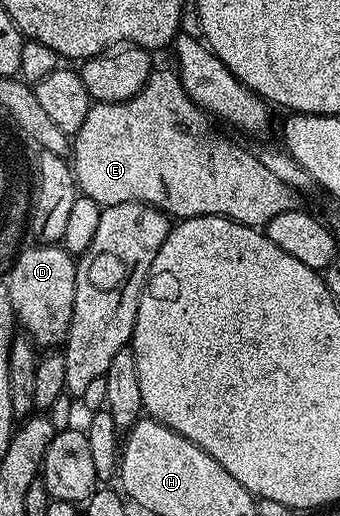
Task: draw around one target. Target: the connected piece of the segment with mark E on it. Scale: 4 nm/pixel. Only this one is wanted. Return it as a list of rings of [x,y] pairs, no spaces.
[[[163,68],[160,72],[159,69],[152,71],[147,85],[136,96],[129,98],[125,102],[92,103],[89,114],[85,114],[85,122],[81,122],[81,130],[74,133],[73,136],[73,157],[75,156],[75,160],[73,159],[73,171],[78,191],[84,196],[93,198],[93,202],[97,202],[103,208],[117,206],[121,202],[137,202],[138,204],[148,204],[151,208],[157,208],[160,212],[167,213],[168,217],[174,218],[176,221],[197,218],[198,216],[224,216],[230,220],[236,220],[238,224],[244,224],[250,228],[258,228],[260,230],[266,229],[267,224],[273,218],[277,218],[277,214],[285,214],[285,210],[299,208],[301,204],[299,202],[299,199],[301,199],[300,193],[295,191],[293,186],[287,186],[276,175],[272,175],[268,167],[264,167],[258,161],[256,153],[252,149],[242,148],[241,145],[234,144],[229,137],[222,136],[211,125],[213,123],[212,117],[186,94],[186,90],[179,80],[178,71],[171,68],[170,70]]]

